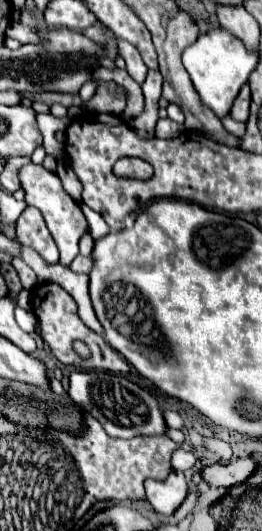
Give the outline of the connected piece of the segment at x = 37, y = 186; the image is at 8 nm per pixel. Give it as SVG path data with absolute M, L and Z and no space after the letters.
M28 164L20 170L20 182L26 190L26 202L28 206L34 206L42 212L46 226L50 230L50 234L54 236L54 242L60 250L60 264L62 266L70 266L70 262L74 260L74 256L78 254L78 240L80 236L88 230L86 218L80 210L80 206L70 198L70 194L64 190L58 174L46 170L42 164Z

